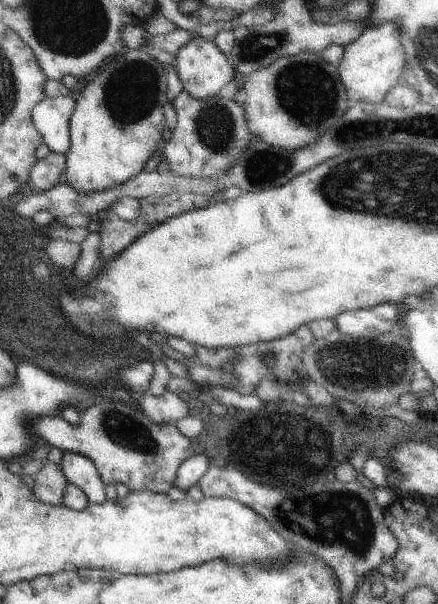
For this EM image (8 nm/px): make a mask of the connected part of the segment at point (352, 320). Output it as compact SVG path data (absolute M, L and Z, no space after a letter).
M395 304L379 305L375 309L343 313L335 319L339 331L349 333L355 338L378 338L391 332L393 323L397 322Z

